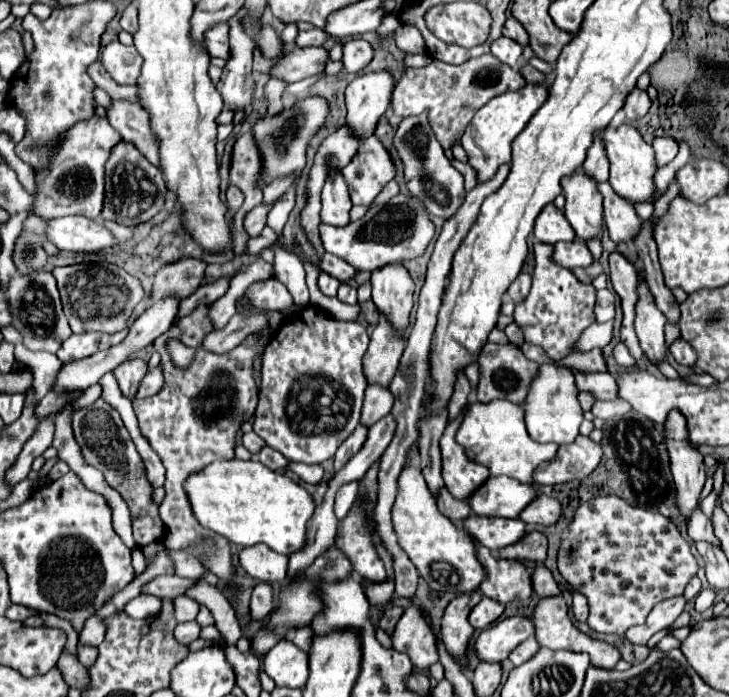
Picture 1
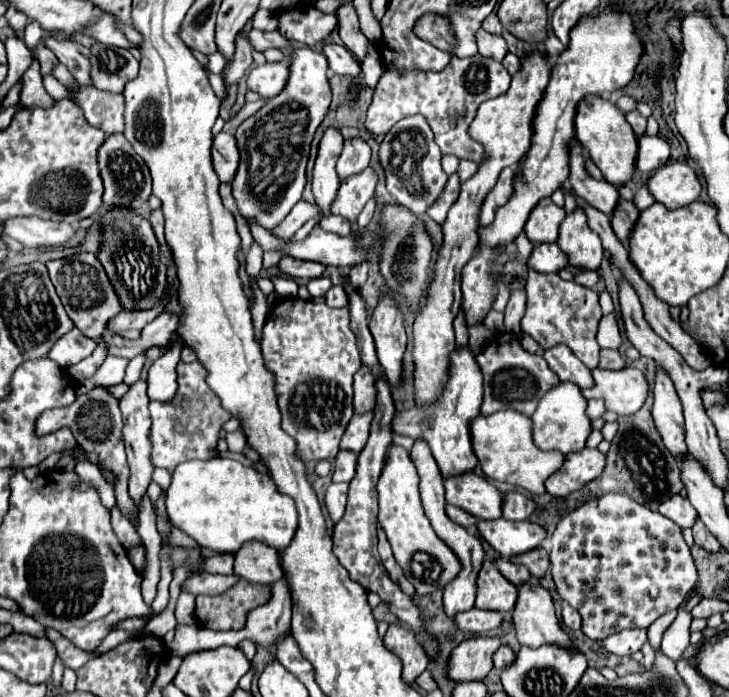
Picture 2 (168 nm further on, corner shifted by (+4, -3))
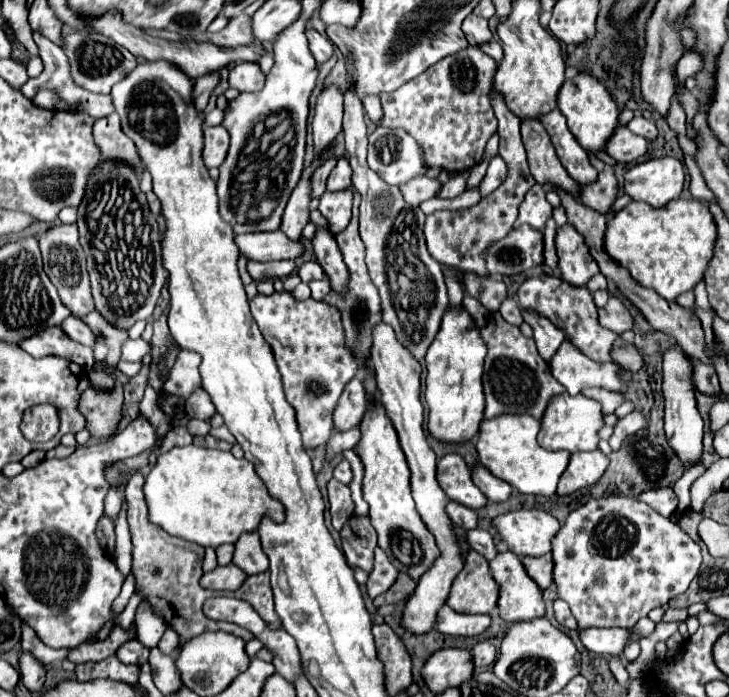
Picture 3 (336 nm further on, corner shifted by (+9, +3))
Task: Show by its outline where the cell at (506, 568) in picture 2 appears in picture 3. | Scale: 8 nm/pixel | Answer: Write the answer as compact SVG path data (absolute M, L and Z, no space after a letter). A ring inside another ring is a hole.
M479 528L469 530L469 532L465 534L465 538L467 538L469 546L471 546L473 550L477 550L479 554L483 554L489 562L499 554L499 550L497 550L497 546L495 546L495 540L493 540L493 536L491 536L489 532L485 532L485 530L479 530Z

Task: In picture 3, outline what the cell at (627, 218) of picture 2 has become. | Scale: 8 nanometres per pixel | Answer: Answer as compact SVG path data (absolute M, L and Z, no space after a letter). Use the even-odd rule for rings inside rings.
M605 166L605 170L599 172L599 180L595 184L581 188L581 202L585 202L585 206L597 210L607 220L611 220L615 218L615 212L611 210L611 206L617 198L617 192L619 192L619 186L617 186L613 168Z

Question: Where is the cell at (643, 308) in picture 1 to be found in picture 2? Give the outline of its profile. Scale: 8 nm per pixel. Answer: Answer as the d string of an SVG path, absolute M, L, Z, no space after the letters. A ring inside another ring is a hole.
M658 368L656 372L652 416L666 448L670 448L674 456L682 458L688 452L684 444L682 404L678 400L678 394L674 392L674 386L670 384L670 378L666 378L666 372L662 372L662 368Z

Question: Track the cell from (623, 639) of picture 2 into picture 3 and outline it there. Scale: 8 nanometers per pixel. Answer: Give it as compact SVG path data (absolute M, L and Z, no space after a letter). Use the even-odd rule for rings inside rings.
M625 628L579 630L579 638L587 650L595 654L607 654L607 656L621 656L629 642L629 634L631 630L625 630Z

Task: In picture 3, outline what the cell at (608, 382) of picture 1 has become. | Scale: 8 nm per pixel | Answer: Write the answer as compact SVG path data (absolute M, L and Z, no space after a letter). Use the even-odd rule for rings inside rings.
M523 310L523 318L527 324L531 324L531 328L535 332L535 344L537 344L541 358L545 362L549 362L553 358L553 354L559 350L559 346L563 344L565 334L557 326L553 326L547 318L543 318L539 314Z

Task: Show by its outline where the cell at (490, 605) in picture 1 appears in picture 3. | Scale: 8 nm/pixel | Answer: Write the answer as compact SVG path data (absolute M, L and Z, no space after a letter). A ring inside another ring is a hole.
M447 604L437 612L437 630L441 634L477 636L485 632L489 624L491 624L489 614L461 614Z

